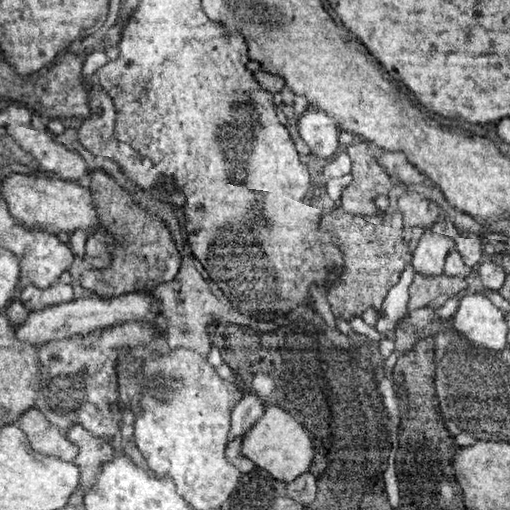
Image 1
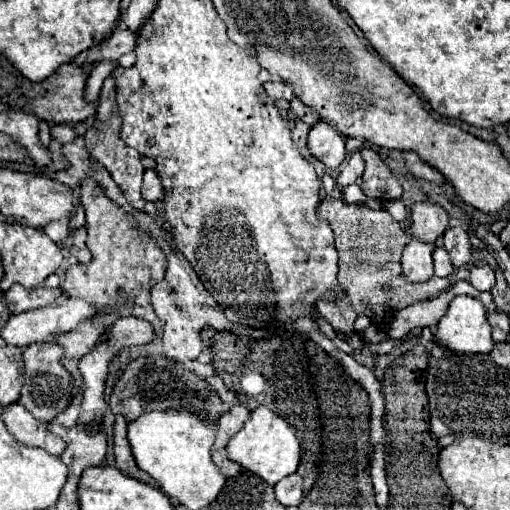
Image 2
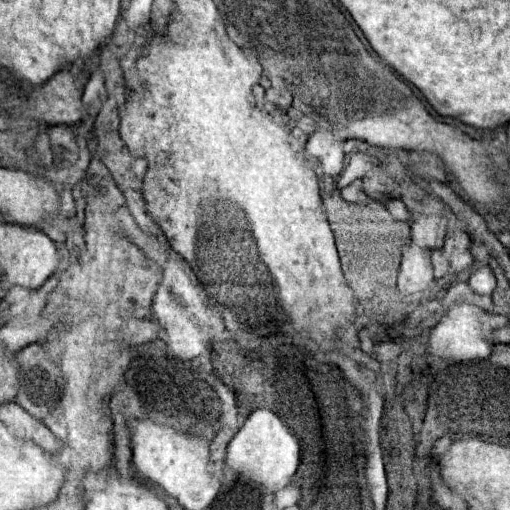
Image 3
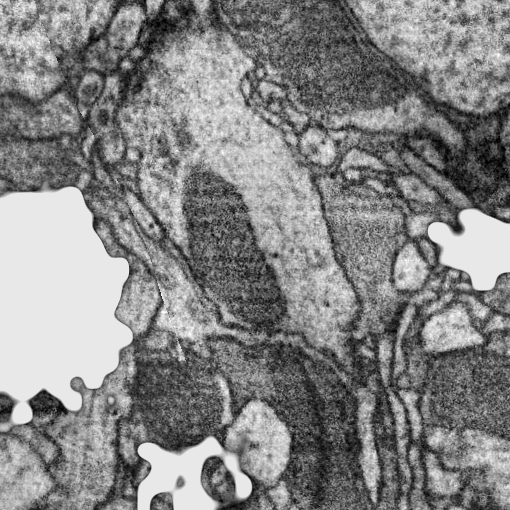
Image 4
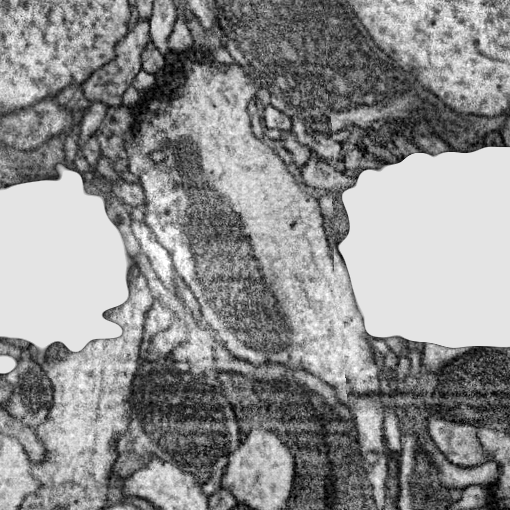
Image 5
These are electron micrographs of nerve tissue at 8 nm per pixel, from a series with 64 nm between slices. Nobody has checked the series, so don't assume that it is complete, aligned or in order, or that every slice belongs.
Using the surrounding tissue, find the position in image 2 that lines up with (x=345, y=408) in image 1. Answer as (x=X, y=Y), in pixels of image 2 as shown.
(x=335, y=405)

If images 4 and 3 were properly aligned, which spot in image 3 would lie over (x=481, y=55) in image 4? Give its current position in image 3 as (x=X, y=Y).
(x=486, y=67)

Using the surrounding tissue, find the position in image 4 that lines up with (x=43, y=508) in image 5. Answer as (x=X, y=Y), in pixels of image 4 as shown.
(x=48, y=507)

